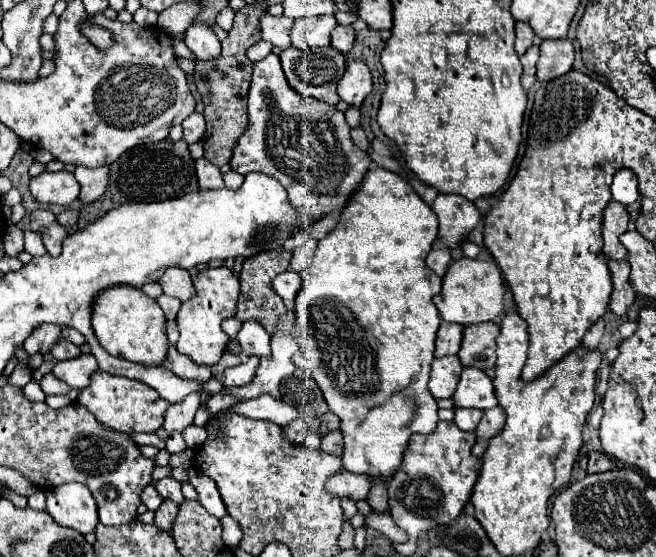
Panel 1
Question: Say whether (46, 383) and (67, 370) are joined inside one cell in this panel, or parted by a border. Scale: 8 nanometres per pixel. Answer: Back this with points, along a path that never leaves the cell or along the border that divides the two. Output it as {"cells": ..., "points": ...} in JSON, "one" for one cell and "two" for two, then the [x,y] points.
{"cells":"two","points":[[50,374],[54,375],[57,379],[63,380],[63,383],[66,383],[70,387],[70,390]]}

